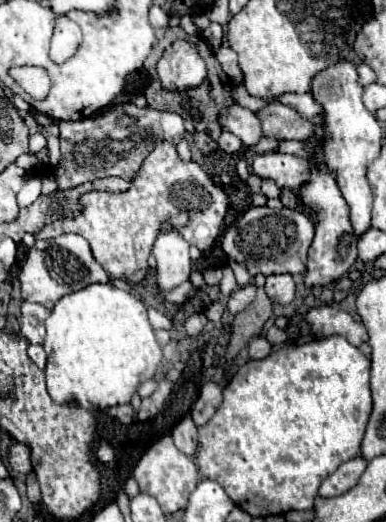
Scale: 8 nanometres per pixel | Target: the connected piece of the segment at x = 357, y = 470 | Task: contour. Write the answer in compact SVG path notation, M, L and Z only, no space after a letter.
M360 454L348 462L340 464L340 468L322 482L320 494L322 496L340 496L340 494L348 492L358 482L362 472L366 470L366 464L368 462Z

